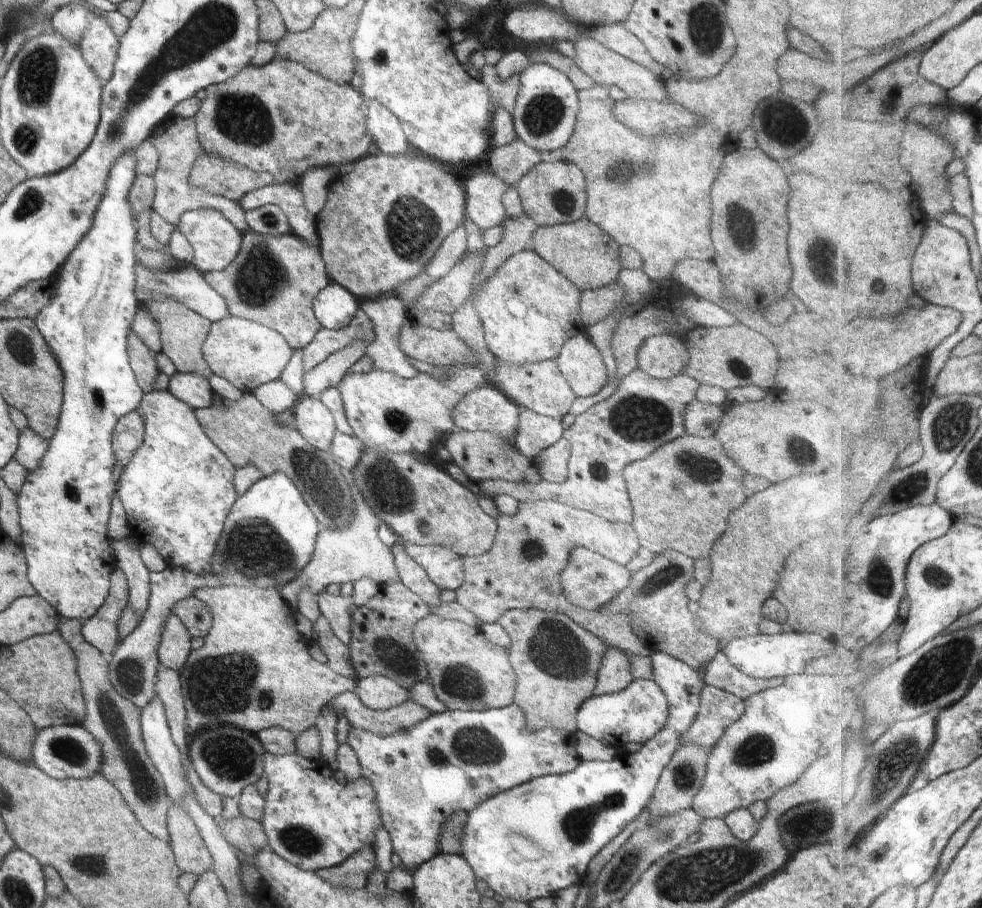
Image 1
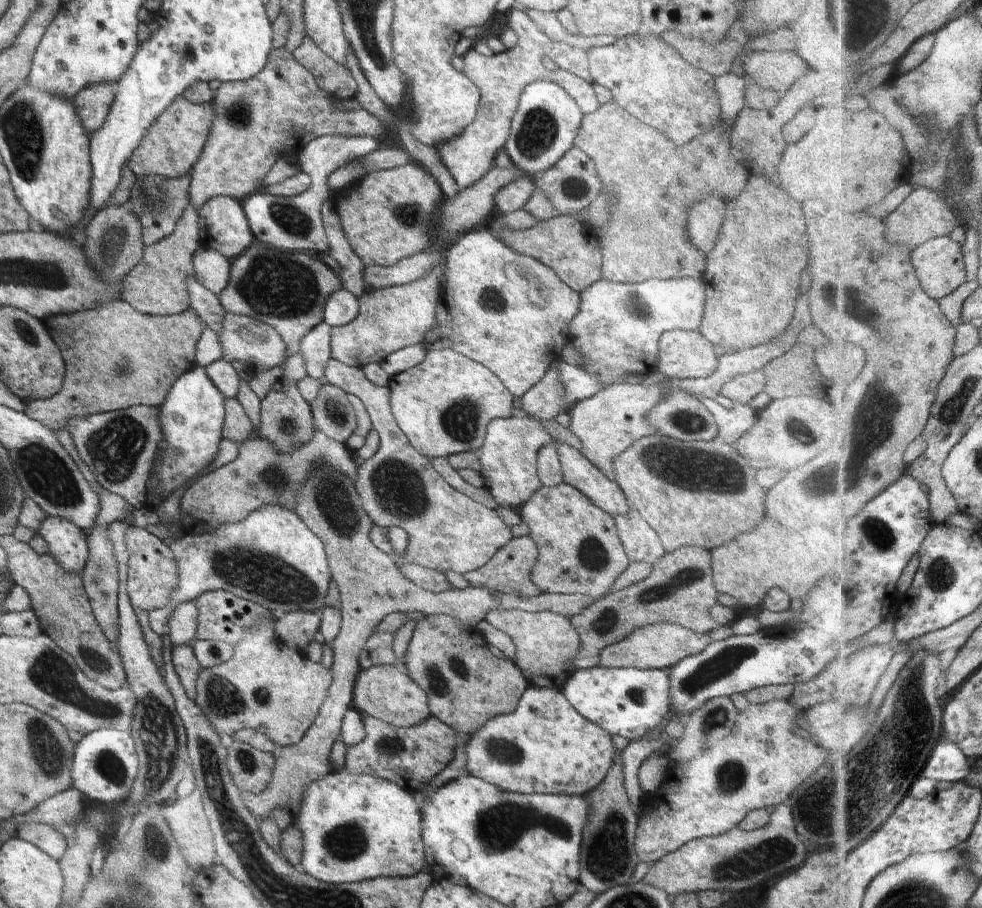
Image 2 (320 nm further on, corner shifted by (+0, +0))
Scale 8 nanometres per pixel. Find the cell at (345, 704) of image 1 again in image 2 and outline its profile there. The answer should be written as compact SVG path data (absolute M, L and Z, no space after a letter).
M364 715L362 724L366 737L347 750L345 768L348 772L373 773L413 793L430 784L455 758L456 734L438 718L429 717L410 728L401 728Z

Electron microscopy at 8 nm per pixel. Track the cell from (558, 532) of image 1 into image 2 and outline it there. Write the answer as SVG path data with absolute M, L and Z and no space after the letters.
M530 536L512 538L504 548L498 550L496 555L481 568L471 573L462 574L462 578L470 584L472 588L482 588L516 597L536 597L546 594L546 590L540 590L532 581L534 564L538 560L538 546Z

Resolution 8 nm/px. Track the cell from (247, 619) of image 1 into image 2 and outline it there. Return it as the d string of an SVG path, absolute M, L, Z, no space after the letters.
M270 611L268 620L262 618L262 622L256 628L246 630L246 634L238 640L238 644L232 644L230 660L213 668L202 667L202 671L198 674L194 702L202 710L205 721L214 728L216 736L220 738L224 735L232 736L242 728L254 728L254 730L260 728L264 736L281 748L296 745L302 740L310 724L314 723L314 718L328 696L333 680L331 670L324 668L321 663L312 662L304 652L293 650L283 644L274 631L274 623L275 617Z

